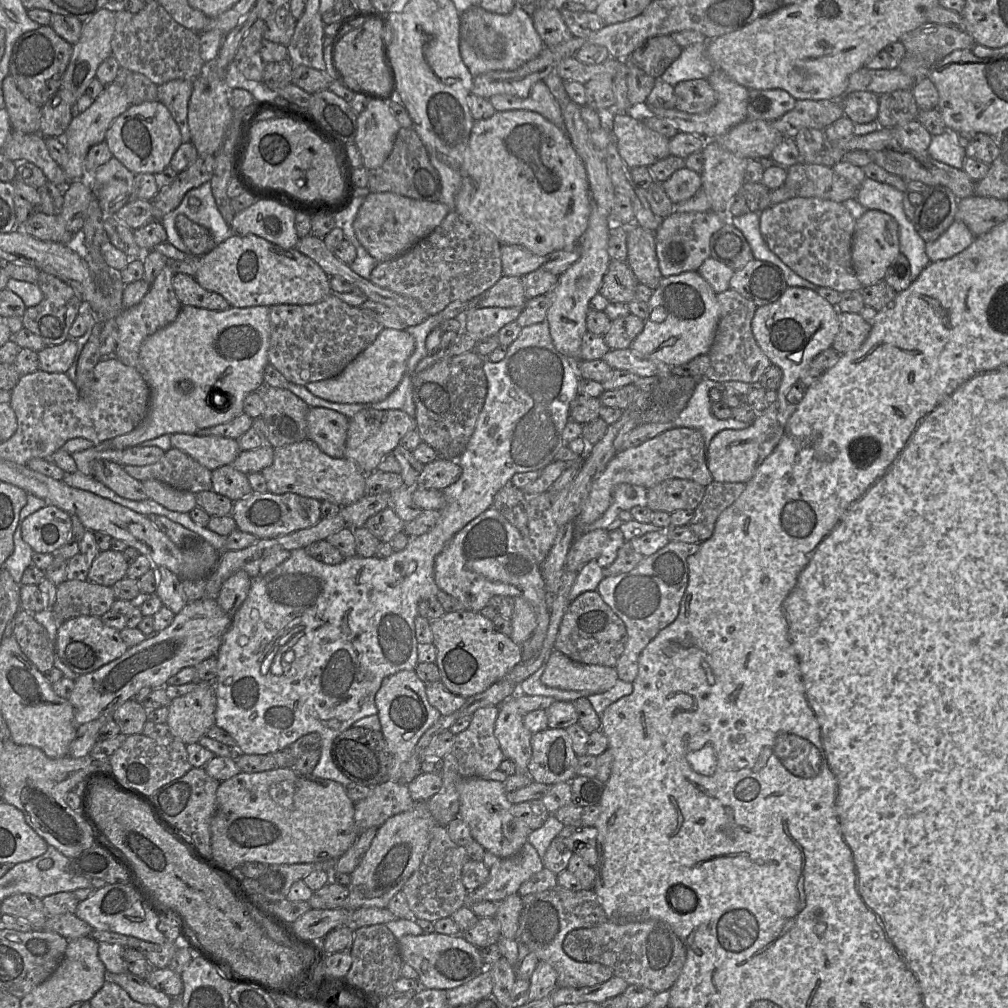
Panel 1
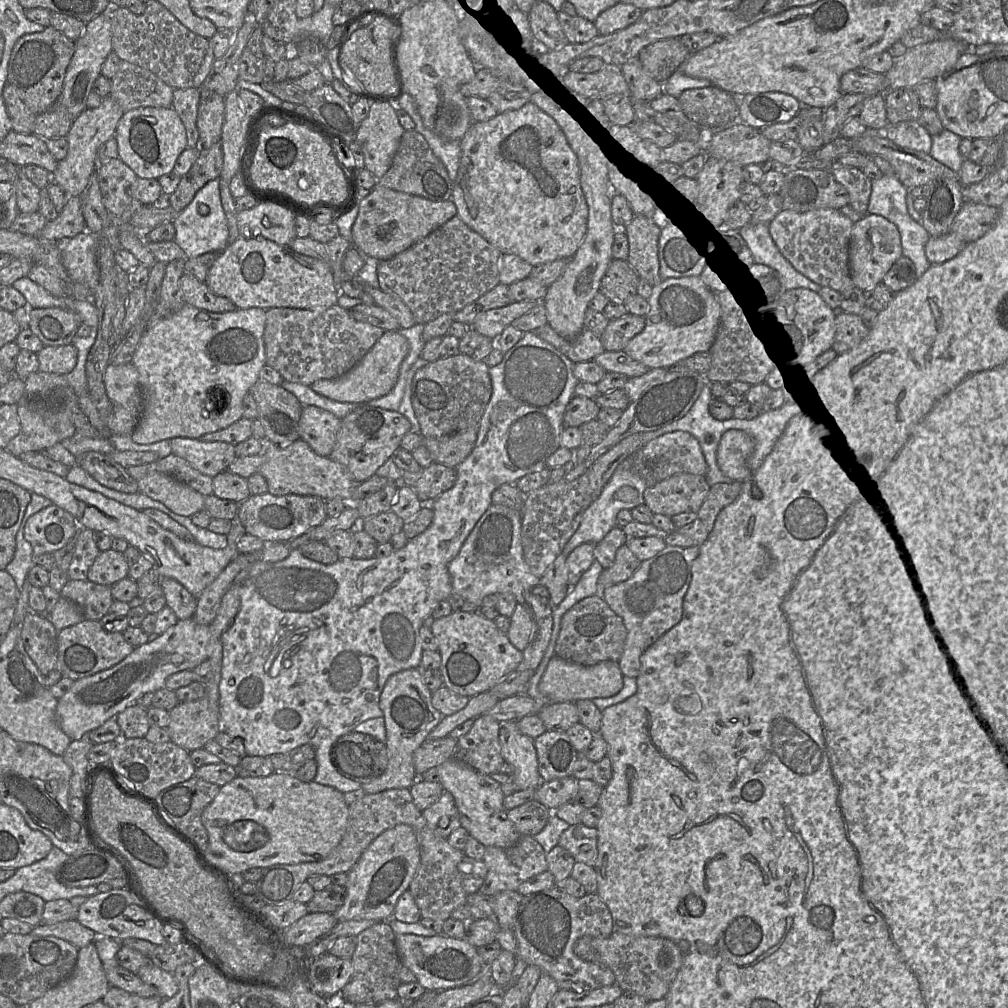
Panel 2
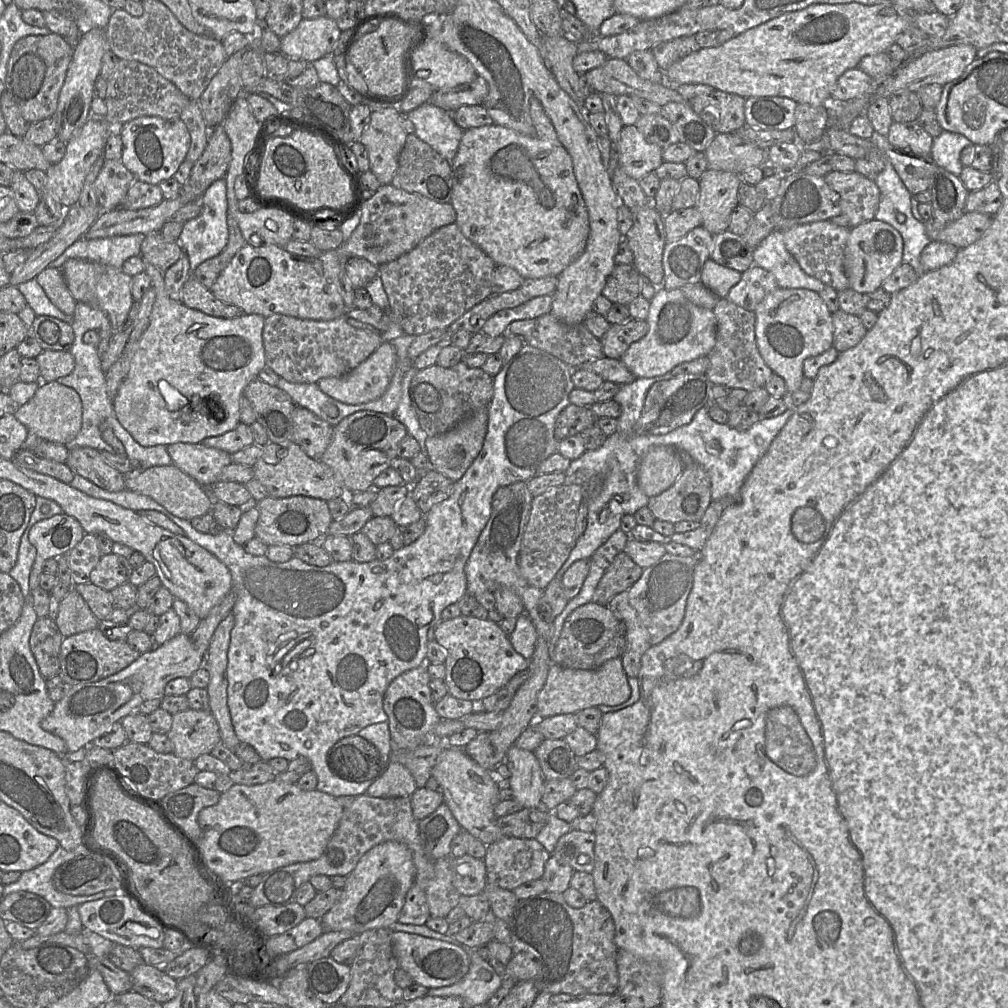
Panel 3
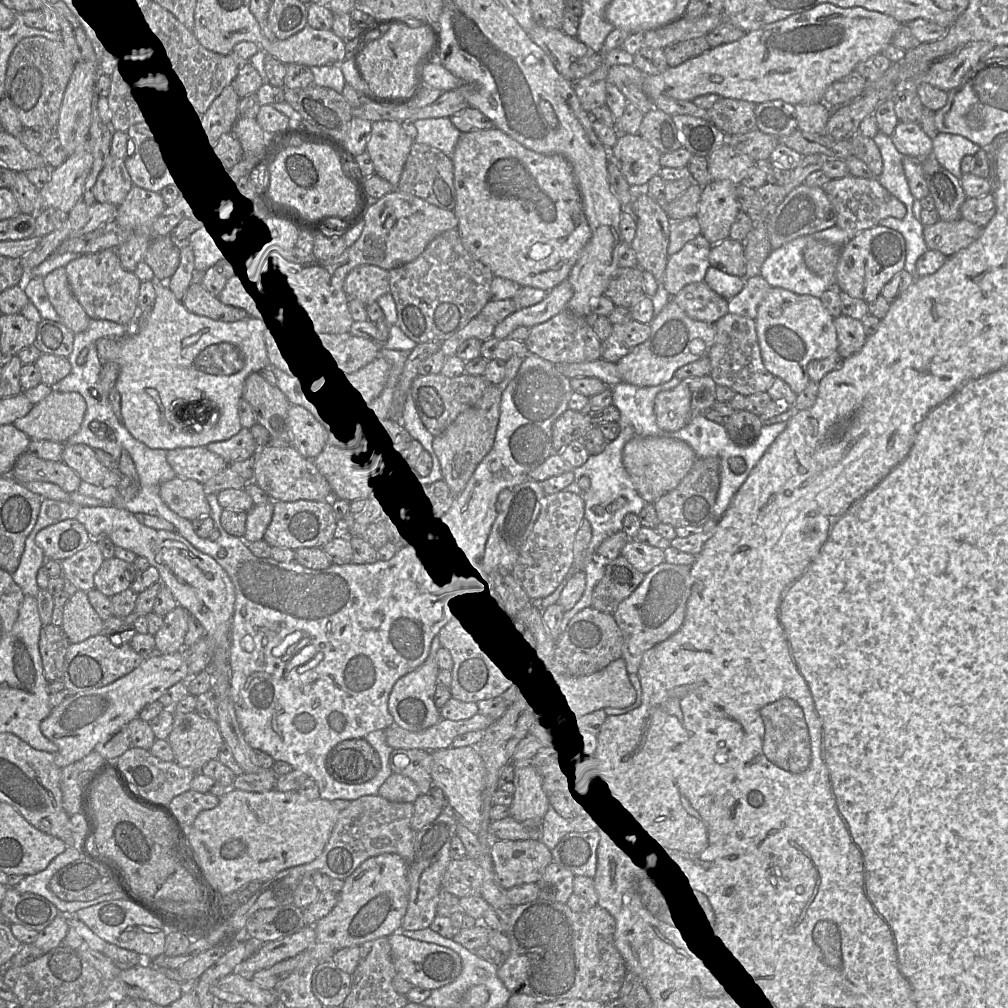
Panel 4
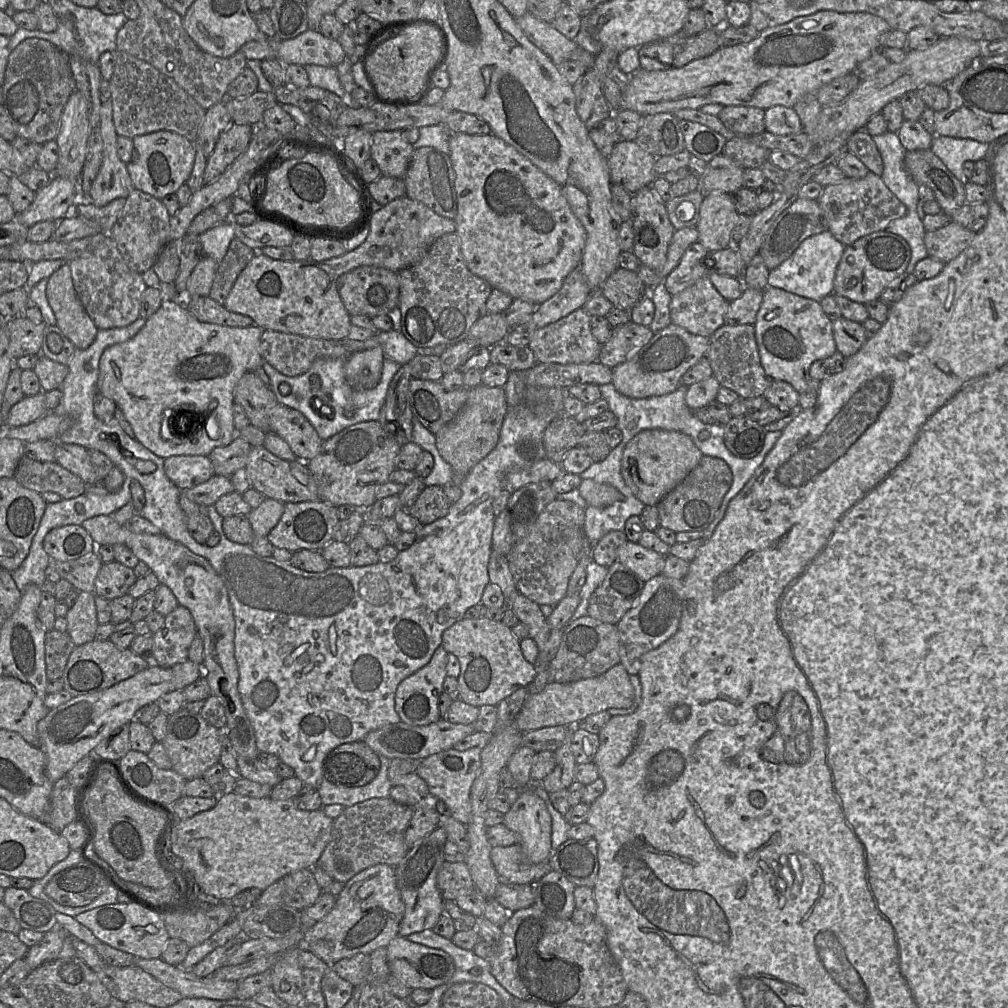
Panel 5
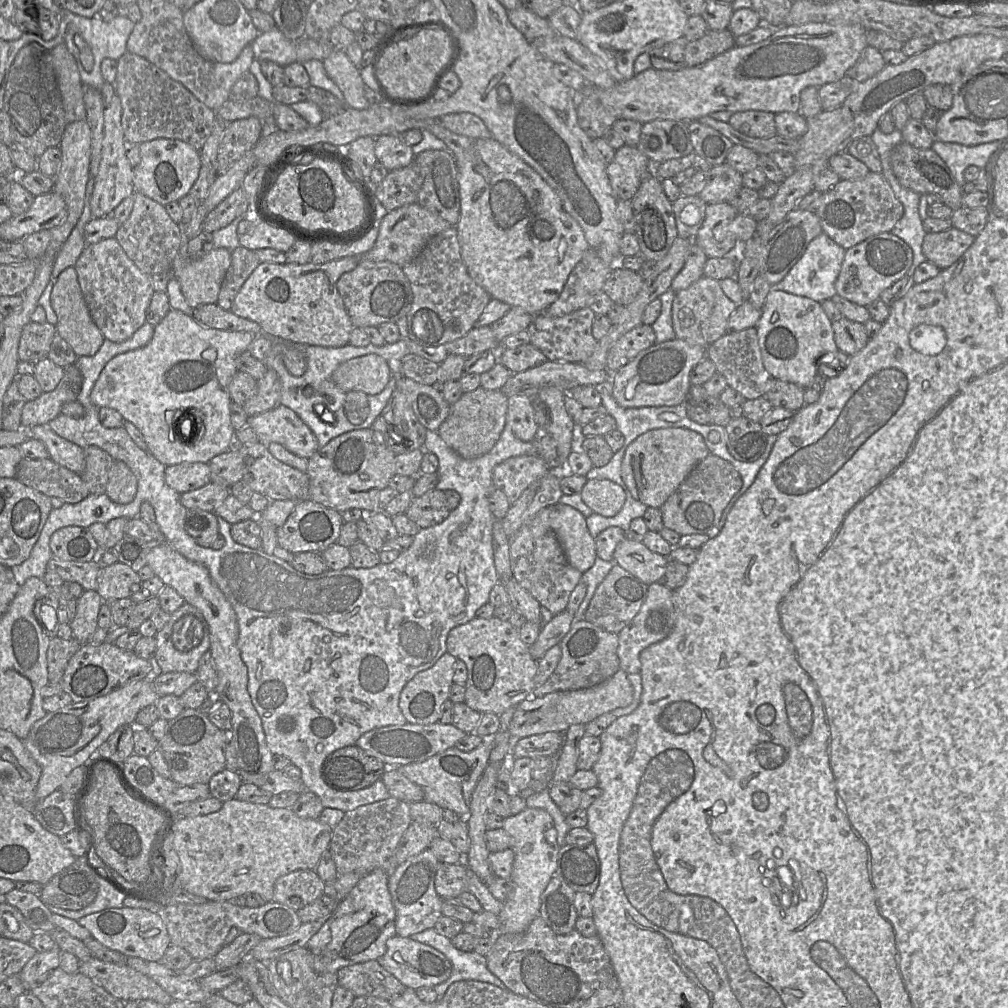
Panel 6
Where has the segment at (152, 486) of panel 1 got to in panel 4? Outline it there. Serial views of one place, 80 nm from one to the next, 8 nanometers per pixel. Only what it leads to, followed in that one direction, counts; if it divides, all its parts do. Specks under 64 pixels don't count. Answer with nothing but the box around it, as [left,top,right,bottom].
[160,476,210,521]

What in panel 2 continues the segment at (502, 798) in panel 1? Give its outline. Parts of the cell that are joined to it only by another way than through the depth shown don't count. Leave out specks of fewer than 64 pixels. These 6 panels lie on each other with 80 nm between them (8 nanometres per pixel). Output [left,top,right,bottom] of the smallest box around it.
[437,757,521,848]

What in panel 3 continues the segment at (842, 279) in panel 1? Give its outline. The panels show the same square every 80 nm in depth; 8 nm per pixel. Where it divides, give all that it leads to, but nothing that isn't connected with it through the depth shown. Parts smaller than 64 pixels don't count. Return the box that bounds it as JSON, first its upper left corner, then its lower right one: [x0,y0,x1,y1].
[783,220,850,291]

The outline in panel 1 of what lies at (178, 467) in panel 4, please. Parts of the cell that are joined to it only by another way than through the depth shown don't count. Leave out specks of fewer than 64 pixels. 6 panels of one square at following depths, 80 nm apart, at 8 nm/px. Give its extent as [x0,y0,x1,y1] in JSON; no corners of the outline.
[171,433,241,471]

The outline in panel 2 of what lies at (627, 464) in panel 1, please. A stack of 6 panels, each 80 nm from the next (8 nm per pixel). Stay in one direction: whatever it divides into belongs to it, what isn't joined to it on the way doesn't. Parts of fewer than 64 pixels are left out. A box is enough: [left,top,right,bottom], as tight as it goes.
[631,431,707,487]

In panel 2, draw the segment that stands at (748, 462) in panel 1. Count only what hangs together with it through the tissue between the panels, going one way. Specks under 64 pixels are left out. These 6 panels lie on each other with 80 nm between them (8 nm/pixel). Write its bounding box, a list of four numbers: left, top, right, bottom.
[716,430,754,482]

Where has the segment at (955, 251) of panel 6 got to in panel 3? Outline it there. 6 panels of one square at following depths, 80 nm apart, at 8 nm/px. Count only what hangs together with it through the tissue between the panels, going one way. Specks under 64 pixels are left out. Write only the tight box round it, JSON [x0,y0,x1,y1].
[926,212,993,249]

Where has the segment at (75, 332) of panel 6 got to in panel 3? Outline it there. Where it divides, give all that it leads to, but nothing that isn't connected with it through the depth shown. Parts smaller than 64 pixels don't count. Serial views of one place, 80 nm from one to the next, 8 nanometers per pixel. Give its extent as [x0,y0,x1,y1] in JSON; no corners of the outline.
[35,266,77,316]

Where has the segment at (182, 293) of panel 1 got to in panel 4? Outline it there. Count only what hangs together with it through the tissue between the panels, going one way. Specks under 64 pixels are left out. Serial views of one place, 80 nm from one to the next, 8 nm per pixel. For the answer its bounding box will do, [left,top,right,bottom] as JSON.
[182,274,248,322]

